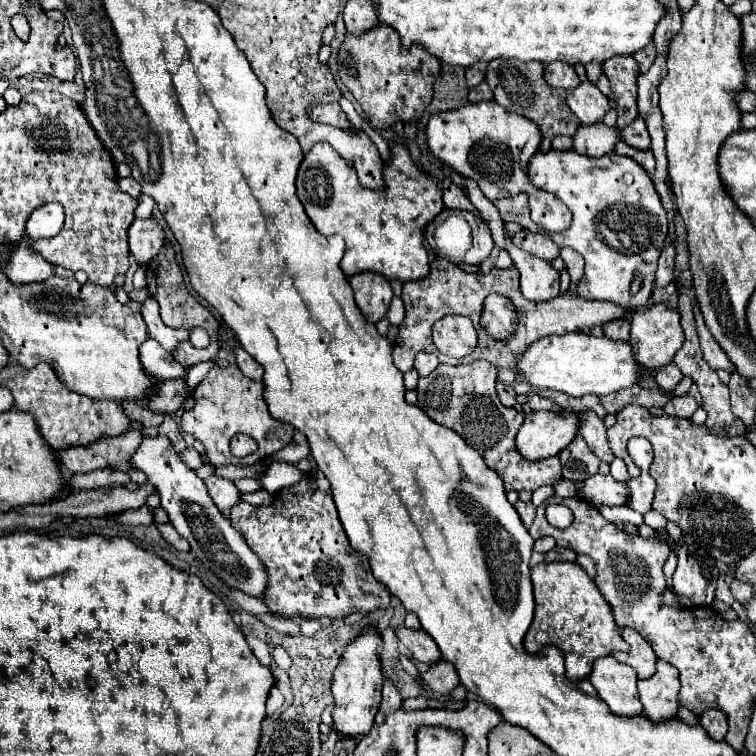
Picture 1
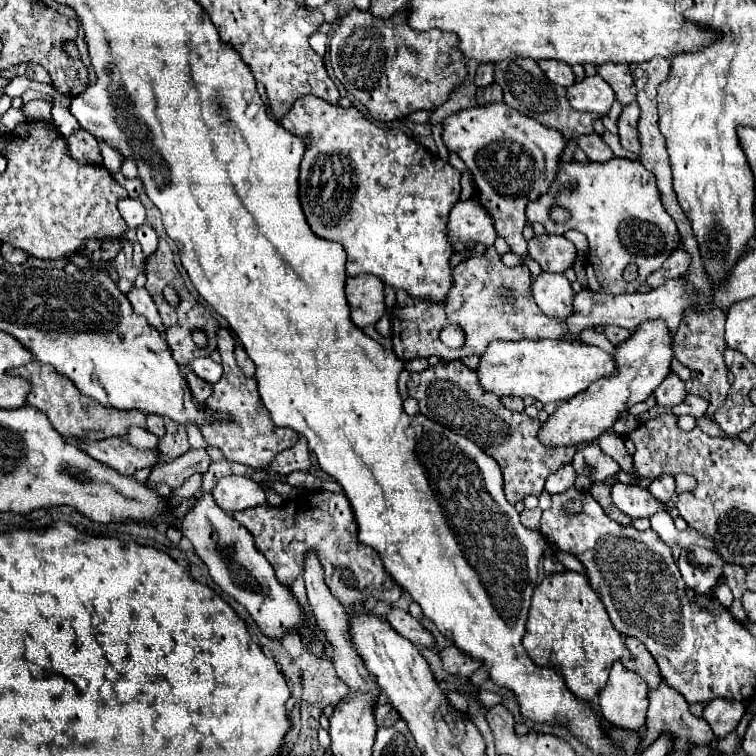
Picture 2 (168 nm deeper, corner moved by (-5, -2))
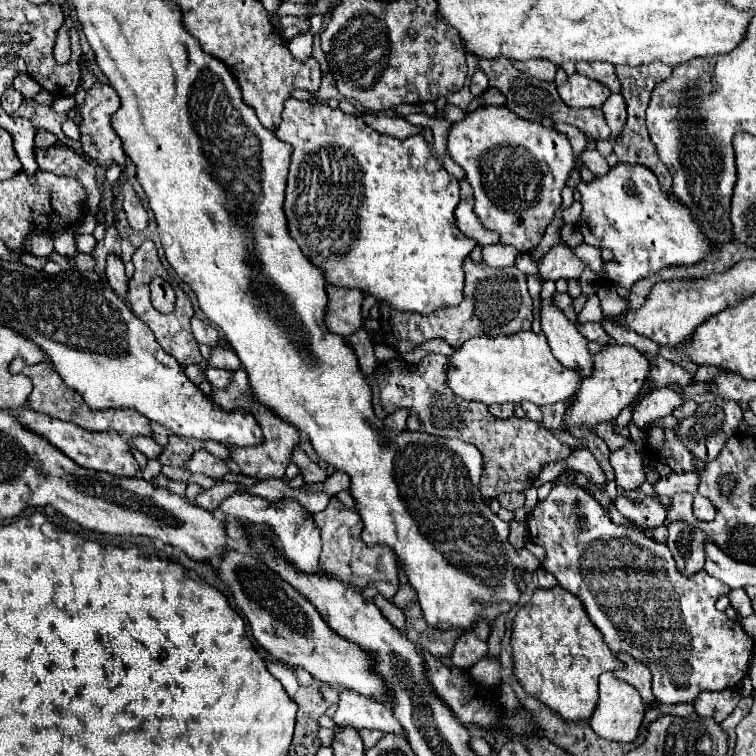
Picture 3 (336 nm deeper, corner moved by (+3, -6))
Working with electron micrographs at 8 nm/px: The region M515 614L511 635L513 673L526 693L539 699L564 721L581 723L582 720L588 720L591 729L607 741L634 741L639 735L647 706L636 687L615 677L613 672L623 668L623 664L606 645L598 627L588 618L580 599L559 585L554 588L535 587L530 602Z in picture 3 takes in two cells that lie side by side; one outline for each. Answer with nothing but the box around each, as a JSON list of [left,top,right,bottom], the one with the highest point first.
[[511,585,623,723],[588,672,646,743]]

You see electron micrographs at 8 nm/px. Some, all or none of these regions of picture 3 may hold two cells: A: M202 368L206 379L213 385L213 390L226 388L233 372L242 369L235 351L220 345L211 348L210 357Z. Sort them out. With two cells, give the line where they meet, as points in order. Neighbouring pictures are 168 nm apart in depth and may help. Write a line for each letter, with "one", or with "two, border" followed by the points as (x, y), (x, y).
A: two, border (205, 364), (224, 368), (232, 372)

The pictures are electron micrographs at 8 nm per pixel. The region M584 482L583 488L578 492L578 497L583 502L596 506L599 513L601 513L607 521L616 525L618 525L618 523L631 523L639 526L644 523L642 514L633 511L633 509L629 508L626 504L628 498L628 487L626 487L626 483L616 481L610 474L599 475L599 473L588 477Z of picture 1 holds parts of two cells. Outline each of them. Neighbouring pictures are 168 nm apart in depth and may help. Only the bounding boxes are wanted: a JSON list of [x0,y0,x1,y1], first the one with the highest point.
[[578,475,628,507],[596,505,643,526]]

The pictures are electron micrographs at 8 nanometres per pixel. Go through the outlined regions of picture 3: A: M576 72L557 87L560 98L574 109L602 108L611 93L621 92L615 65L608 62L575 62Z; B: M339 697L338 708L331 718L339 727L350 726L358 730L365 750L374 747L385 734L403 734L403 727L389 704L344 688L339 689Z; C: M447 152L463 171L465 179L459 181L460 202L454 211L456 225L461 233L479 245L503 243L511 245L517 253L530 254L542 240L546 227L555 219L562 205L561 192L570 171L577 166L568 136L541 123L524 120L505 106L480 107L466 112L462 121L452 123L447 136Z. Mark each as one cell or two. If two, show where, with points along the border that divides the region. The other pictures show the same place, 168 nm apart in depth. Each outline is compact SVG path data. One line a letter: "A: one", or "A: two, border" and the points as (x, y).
A: two, border (577, 73), (579, 72), (602, 82), (611, 92)
B: two, border (358, 730), (364, 727), (372, 728), (380, 730), (384, 734)
C: two, border (465, 179), (471, 186), (474, 198), (473, 211), (488, 229), (497, 234), (499, 241)

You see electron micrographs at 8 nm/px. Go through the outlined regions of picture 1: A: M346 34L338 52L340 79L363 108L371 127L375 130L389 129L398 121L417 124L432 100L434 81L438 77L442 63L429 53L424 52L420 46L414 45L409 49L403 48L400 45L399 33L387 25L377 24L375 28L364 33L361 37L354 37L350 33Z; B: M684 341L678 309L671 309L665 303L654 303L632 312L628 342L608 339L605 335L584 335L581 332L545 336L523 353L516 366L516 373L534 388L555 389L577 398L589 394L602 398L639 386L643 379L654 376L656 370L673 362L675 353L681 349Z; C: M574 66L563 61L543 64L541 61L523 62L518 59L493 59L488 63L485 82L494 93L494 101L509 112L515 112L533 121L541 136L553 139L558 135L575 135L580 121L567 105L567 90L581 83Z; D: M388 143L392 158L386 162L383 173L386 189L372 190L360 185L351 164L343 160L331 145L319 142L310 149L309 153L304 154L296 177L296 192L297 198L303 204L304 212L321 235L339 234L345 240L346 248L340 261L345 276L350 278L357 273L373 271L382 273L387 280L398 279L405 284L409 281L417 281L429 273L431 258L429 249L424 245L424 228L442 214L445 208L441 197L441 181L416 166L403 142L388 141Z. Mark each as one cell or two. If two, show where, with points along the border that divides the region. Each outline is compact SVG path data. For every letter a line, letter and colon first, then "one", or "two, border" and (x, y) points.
A: one
B: two, border (628, 341), (636, 360), (654, 371)
C: two, border (544, 64), (544, 78), (553, 86), (562, 88), (566, 92)
D: one

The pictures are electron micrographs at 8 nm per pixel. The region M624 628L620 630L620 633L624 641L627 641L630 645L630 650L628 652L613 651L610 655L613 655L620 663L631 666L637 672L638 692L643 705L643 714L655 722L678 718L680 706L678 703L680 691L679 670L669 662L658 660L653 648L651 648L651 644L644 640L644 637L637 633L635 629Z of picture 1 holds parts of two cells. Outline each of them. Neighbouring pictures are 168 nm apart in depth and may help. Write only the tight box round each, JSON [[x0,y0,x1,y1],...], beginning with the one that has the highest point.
[[610,628,658,680],[638,660,679,722]]

